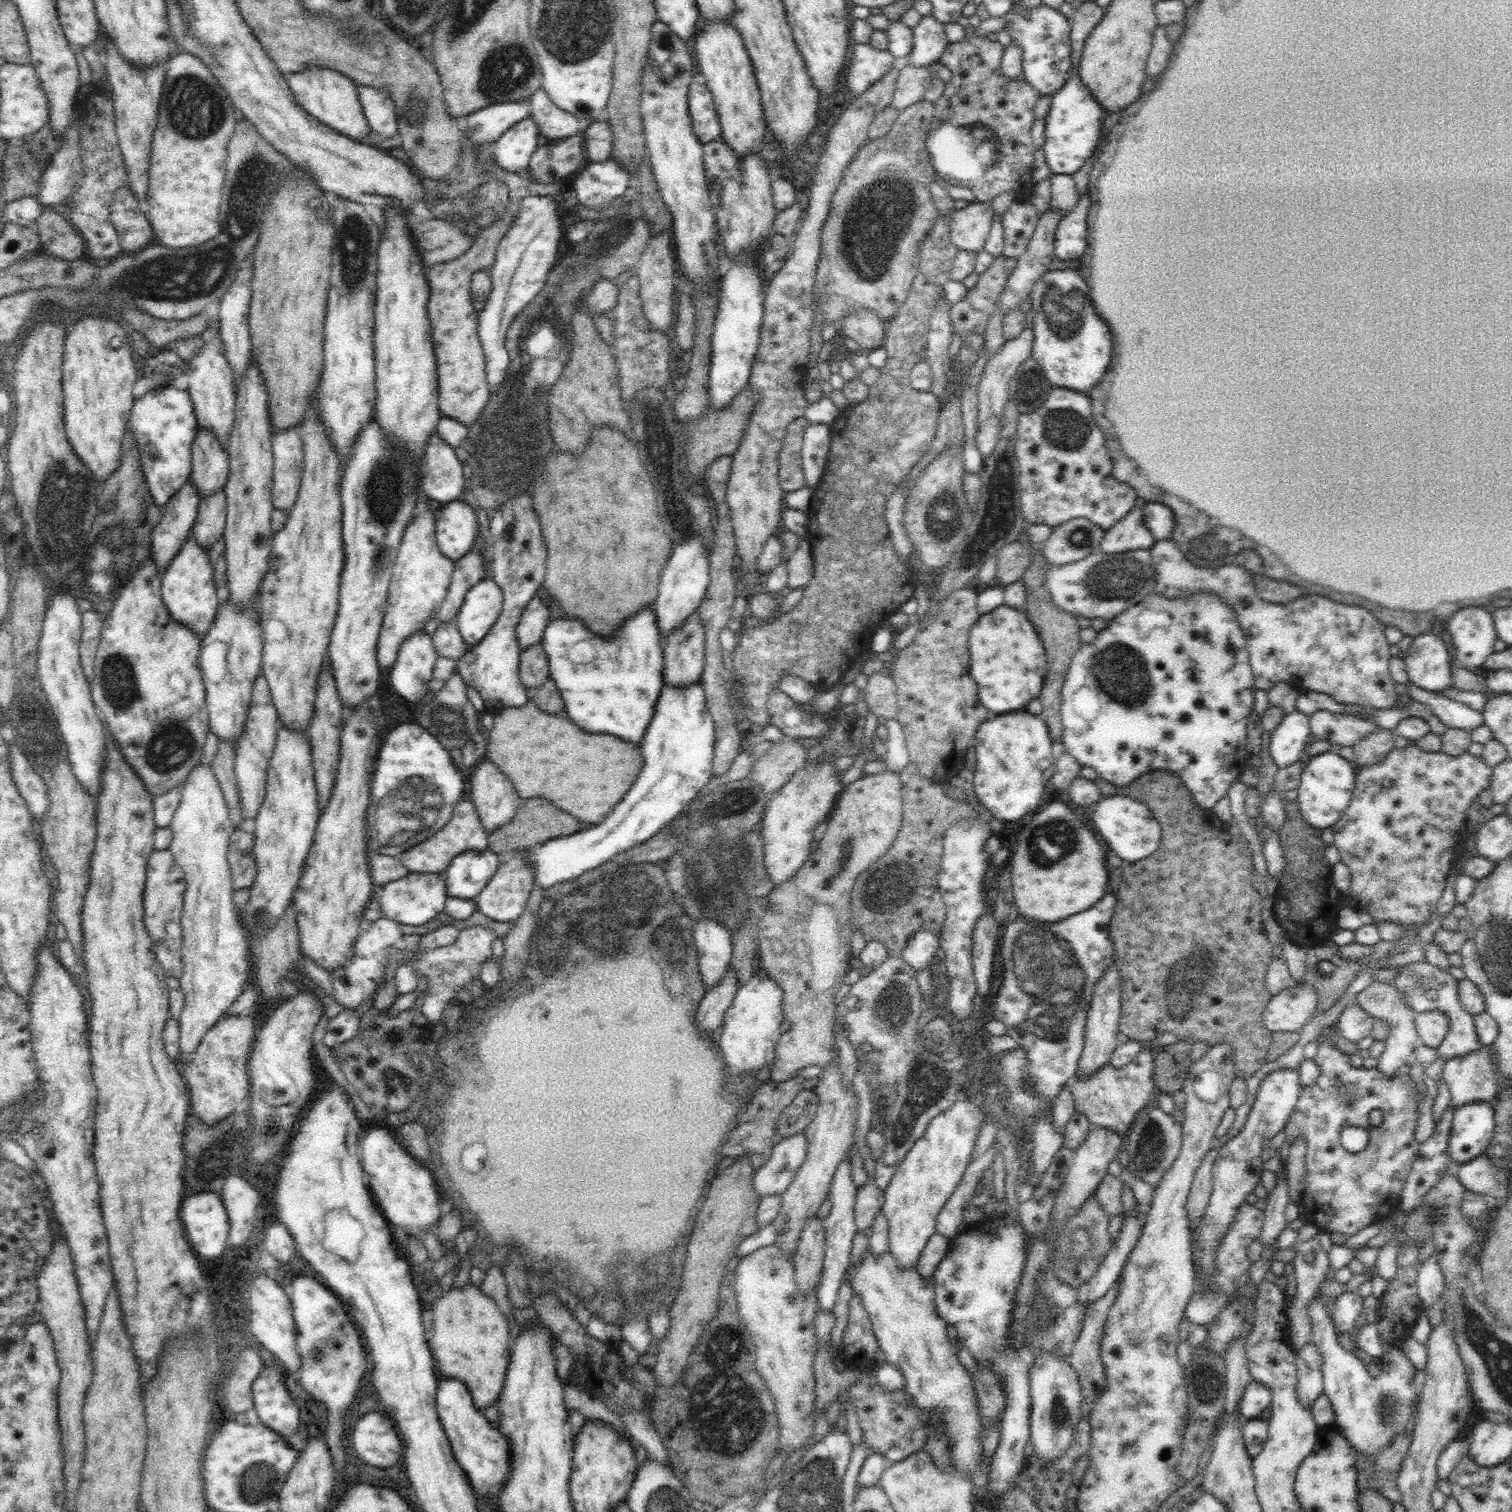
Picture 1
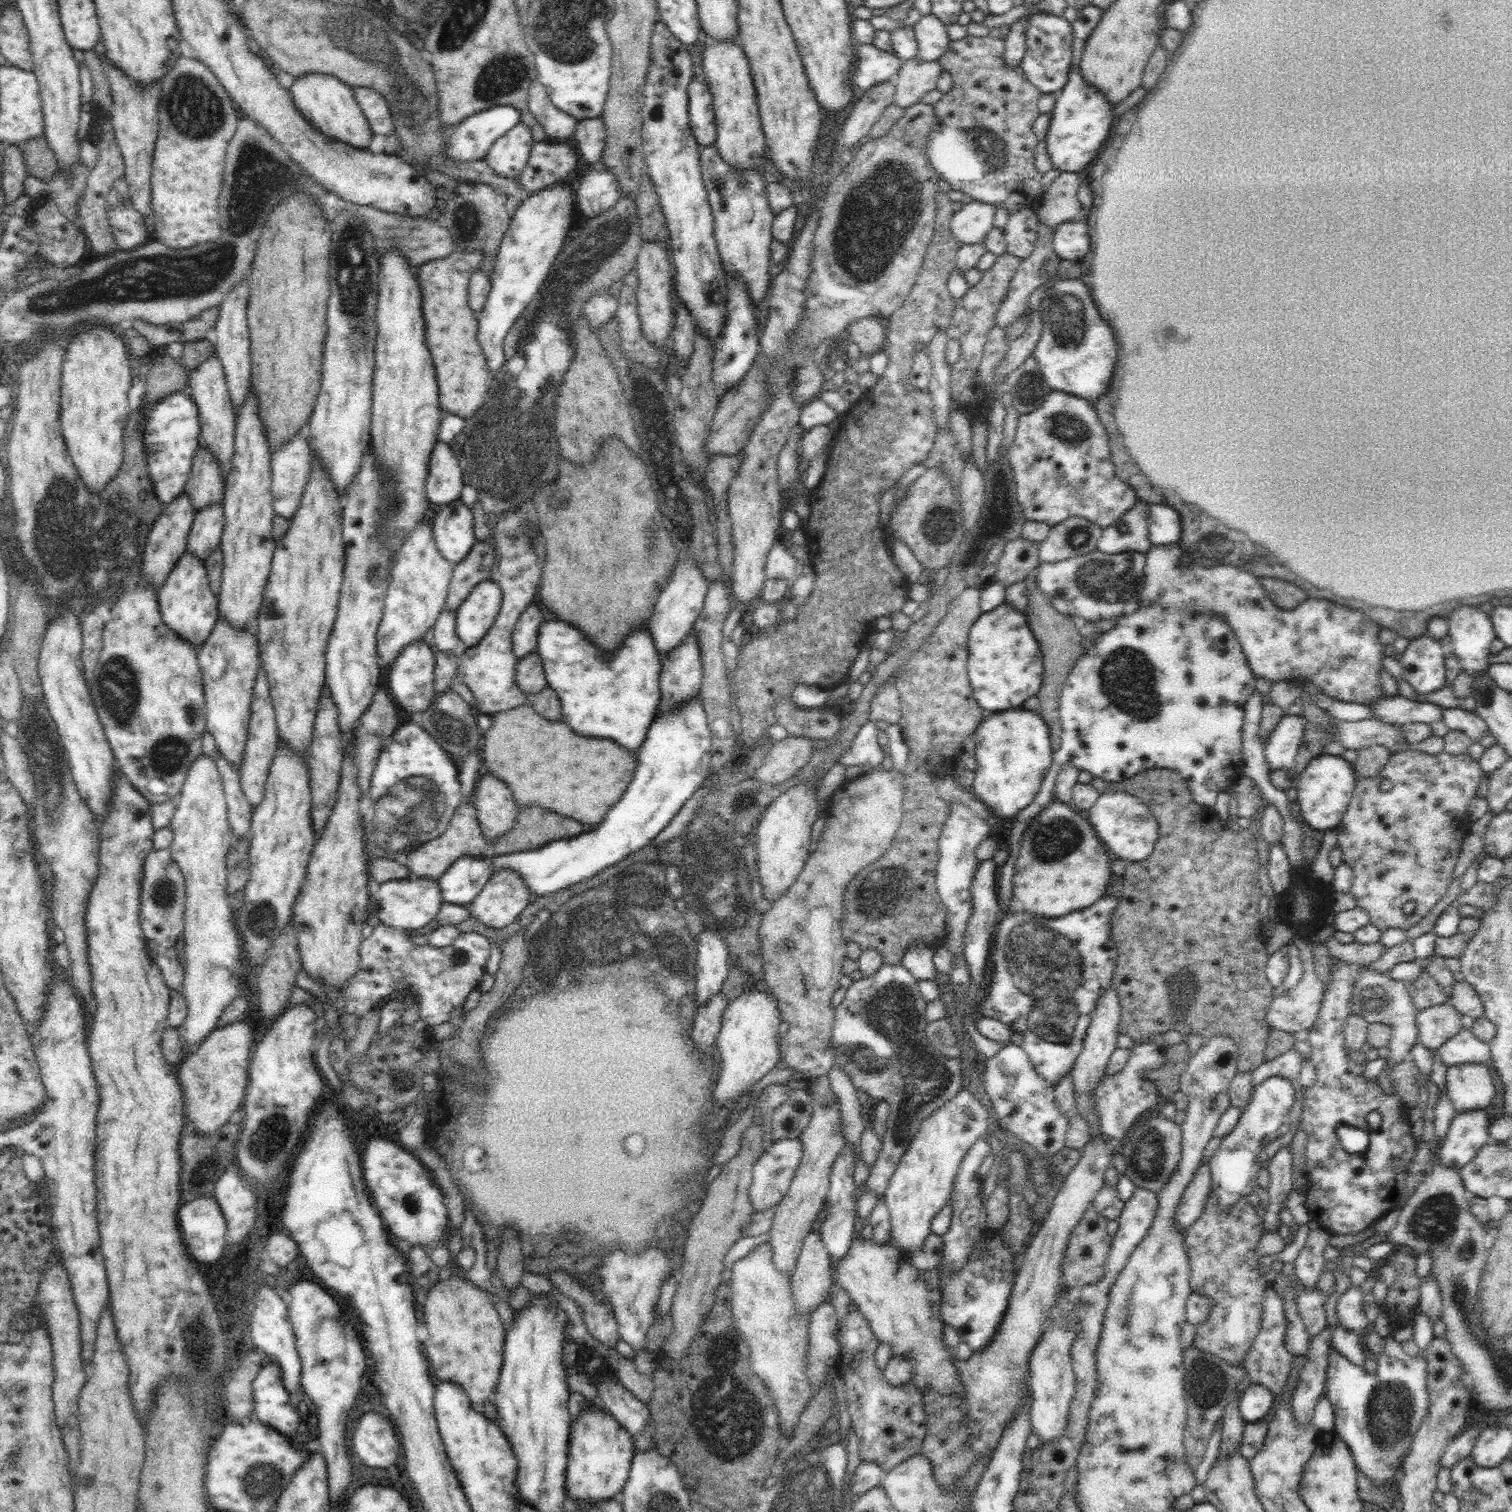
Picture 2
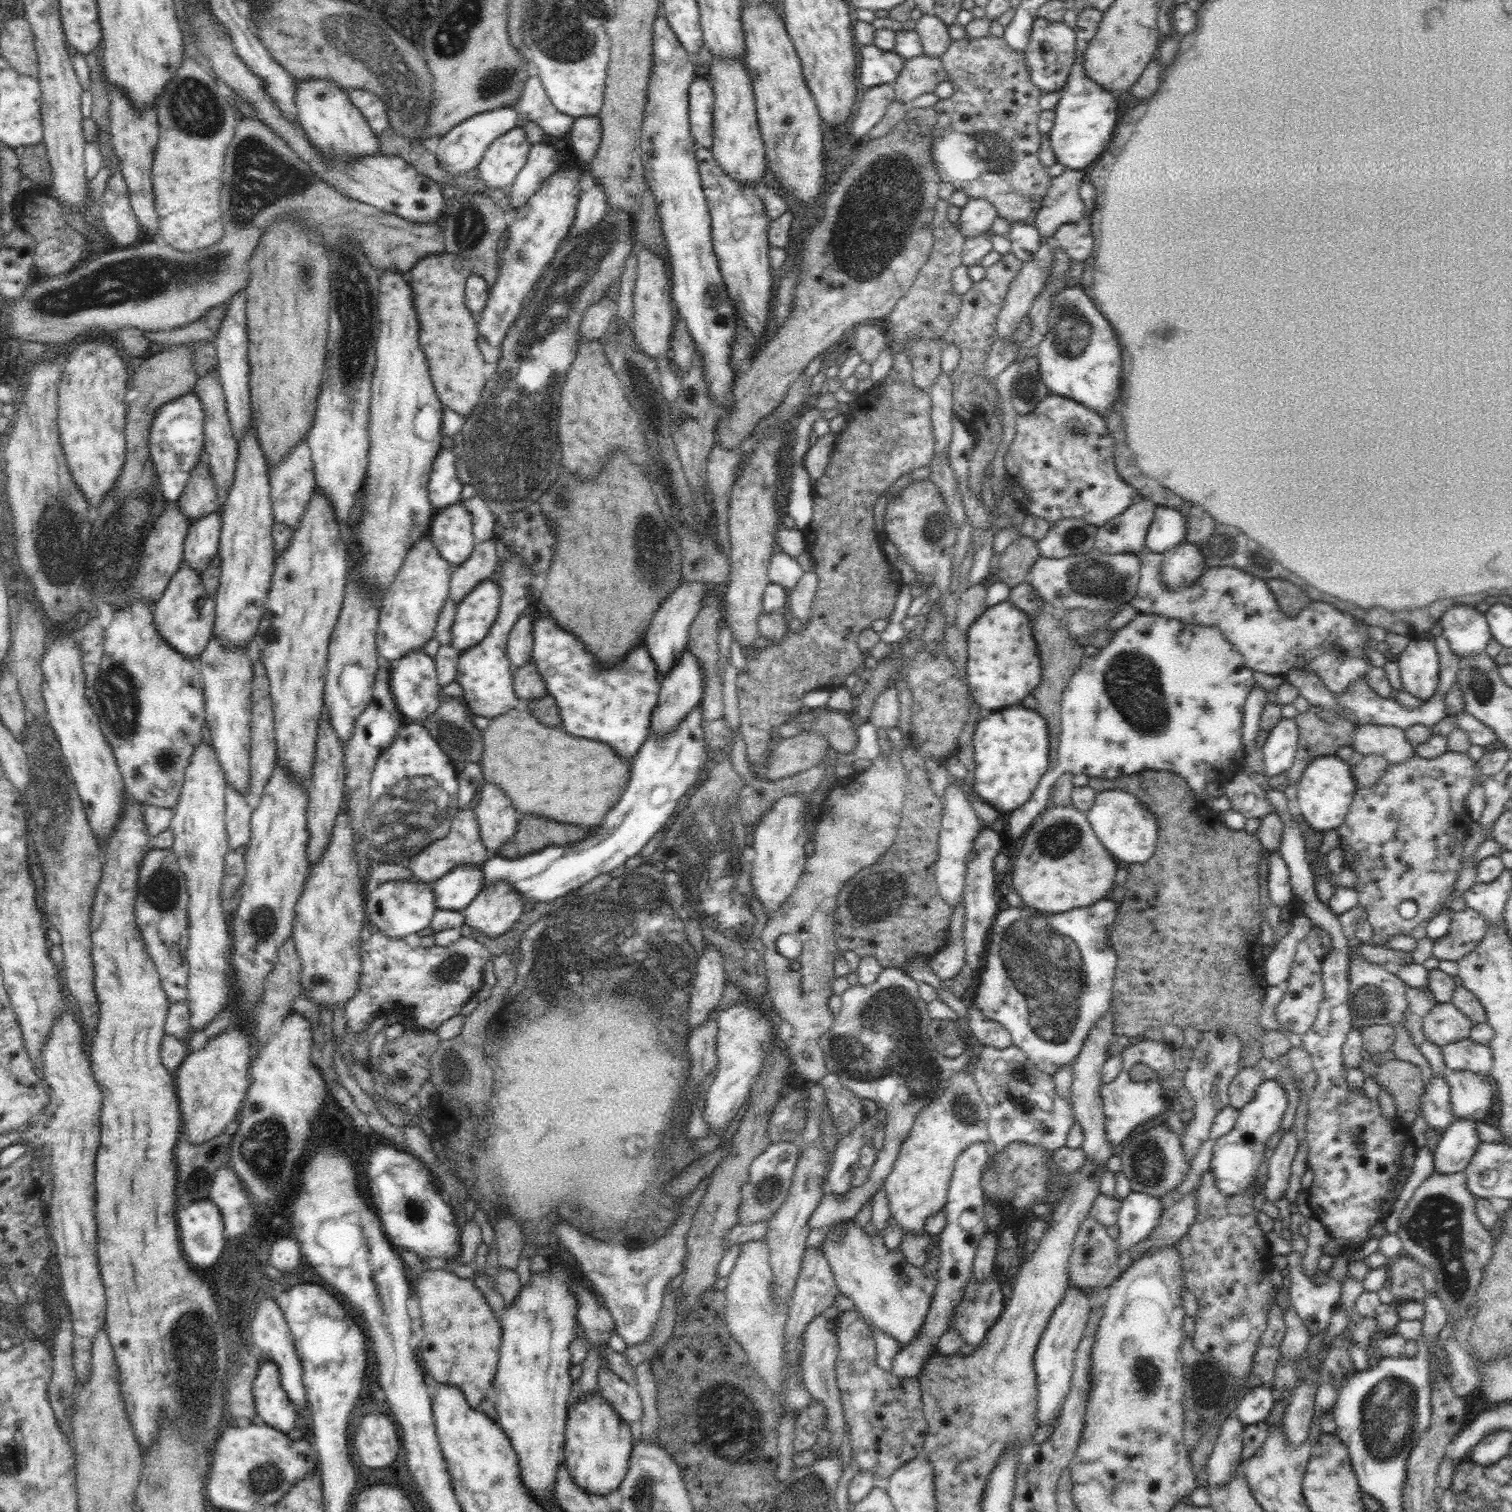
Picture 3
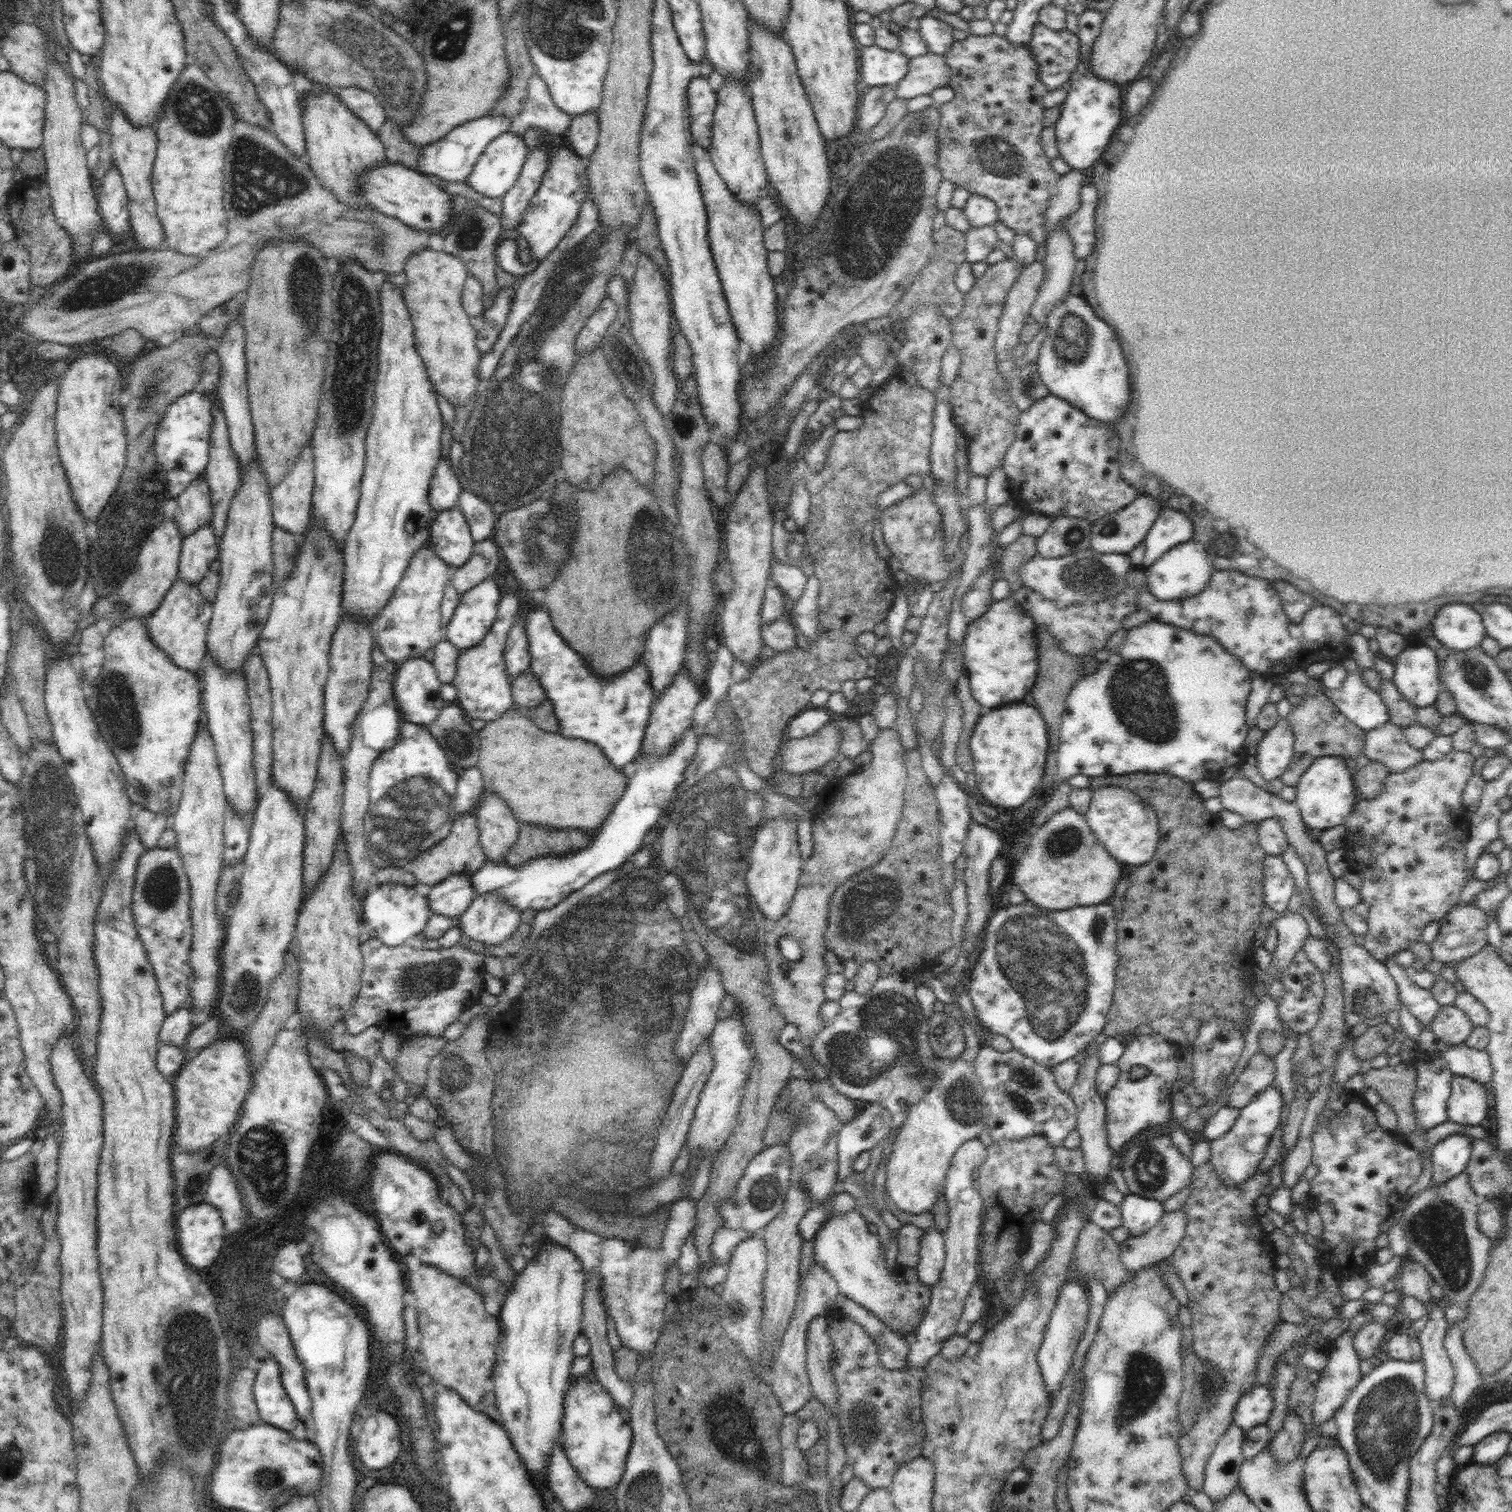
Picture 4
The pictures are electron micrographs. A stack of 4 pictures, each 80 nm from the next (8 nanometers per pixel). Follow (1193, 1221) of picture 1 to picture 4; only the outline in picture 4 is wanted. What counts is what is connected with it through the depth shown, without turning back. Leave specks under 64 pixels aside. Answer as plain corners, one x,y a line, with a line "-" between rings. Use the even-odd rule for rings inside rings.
1184,1209
1165,1212
1144,1234
1128,1237
1119,1244
1121,1261
1126,1269
1138,1272
1146,1266
1170,1258
1185,1233
1187,1218

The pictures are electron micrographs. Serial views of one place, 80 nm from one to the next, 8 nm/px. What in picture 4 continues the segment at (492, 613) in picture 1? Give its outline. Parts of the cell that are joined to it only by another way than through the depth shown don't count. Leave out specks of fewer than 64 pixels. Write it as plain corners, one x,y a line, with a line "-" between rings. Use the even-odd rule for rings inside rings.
494,578
480,582
462,595
445,628
448,640
461,652
480,644
496,620
500,588

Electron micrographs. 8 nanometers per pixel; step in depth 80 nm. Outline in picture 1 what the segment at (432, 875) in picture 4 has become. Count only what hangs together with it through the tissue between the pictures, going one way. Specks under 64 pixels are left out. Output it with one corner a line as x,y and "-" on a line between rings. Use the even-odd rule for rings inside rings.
461,800
455,805
450,821
439,832
409,848
408,851
394,853
394,858
404,864
409,871
415,873
443,874
456,856
467,851
486,851
489,846
487,839
488,832
480,822
472,800

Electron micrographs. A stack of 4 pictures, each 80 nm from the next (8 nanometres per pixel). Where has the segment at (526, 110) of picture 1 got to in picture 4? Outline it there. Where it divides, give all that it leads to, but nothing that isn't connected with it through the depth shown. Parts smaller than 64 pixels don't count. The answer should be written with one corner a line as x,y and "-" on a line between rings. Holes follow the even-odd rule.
488,114
453,128
440,140
420,148
418,171
424,175
433,174
438,178
443,178
446,182
466,181
484,149
497,136
508,132
511,122
512,120
508,117
494,117

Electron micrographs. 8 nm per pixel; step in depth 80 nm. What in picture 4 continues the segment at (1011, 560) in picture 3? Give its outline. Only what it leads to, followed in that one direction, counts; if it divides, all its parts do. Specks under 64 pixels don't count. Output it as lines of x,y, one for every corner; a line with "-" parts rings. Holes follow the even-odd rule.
1022,533
1012,544
1002,550
998,562
1002,569
1001,578
1010,582
1011,593
1023,586
1020,578
1021,566
1037,553
1037,538

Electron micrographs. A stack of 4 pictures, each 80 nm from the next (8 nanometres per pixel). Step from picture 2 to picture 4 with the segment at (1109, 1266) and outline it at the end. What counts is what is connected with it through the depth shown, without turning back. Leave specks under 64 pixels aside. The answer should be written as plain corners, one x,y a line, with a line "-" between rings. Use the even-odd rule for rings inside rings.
1130,1192
1124,1196
1120,1209
1123,1226
1130,1231
1130,1237
1144,1234
1165,1213
1162,1202

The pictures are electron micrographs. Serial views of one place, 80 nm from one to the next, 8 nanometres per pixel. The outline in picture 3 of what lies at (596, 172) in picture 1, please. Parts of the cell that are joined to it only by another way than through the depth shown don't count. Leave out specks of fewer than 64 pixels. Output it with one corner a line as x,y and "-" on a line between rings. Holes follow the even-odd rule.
595,182
590,190
580,195
576,218
570,227
568,239
583,232
586,233
604,218
604,215
608,212
606,199
607,196
603,191
603,186
599,182

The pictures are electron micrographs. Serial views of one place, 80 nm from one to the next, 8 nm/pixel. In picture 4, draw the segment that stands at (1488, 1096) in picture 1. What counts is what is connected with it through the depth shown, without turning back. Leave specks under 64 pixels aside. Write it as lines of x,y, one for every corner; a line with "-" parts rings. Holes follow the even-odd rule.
1454,1075
1451,1095
1447,1100
1447,1120
1456,1124
1476,1126
1488,1114
1486,1086
1469,1076

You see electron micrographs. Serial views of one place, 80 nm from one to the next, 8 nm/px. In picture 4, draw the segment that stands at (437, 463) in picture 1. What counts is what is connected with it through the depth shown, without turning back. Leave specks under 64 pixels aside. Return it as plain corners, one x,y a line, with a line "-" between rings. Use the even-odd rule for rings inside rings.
441,456
429,482
429,503
434,513
456,506
462,486
452,471
450,456

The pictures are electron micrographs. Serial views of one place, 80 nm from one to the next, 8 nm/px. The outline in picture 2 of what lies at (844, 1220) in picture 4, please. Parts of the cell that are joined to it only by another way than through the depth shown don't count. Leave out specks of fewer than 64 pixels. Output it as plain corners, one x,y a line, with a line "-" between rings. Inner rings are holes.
863,1236
852,1239
847,1253
836,1265
836,1281
851,1299
864,1318
869,1322
870,1328
879,1342
888,1344
893,1356
908,1357
913,1362
912,1381
923,1394
926,1387
935,1388
945,1395
963,1395
963,1384
955,1367
955,1355
944,1345
943,1326
940,1312
942,1293
938,1282
938,1269
920,1272
911,1266
909,1257
894,1244
878,1244
872,1238

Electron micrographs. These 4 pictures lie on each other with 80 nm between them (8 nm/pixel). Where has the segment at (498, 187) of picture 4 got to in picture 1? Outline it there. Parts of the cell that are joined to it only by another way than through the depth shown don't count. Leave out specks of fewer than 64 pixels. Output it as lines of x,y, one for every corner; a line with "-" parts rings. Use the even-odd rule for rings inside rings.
528,116
501,134
493,150
497,166
522,174
522,170
529,168
532,153
537,149
538,133
536,121

